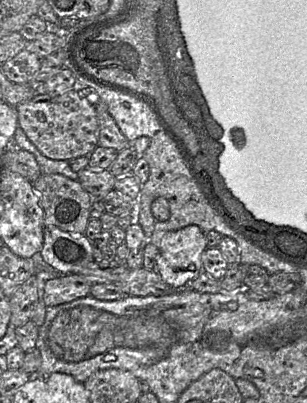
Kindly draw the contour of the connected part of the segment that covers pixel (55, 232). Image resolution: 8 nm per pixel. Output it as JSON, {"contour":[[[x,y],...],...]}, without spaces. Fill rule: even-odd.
{"contour":[[[45,225],[40,254],[61,274],[77,273],[94,261],[92,241],[84,234],[71,234],[55,225]]]}

